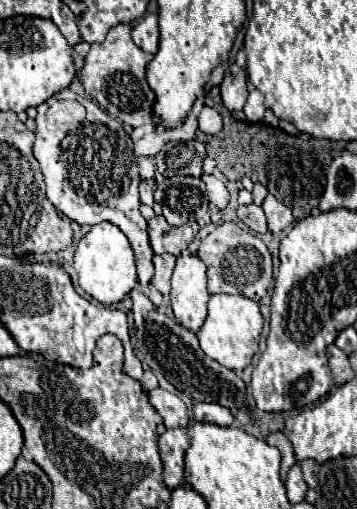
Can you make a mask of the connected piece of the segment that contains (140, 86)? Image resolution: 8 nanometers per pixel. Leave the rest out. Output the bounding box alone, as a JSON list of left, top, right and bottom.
[81,24,157,128]

